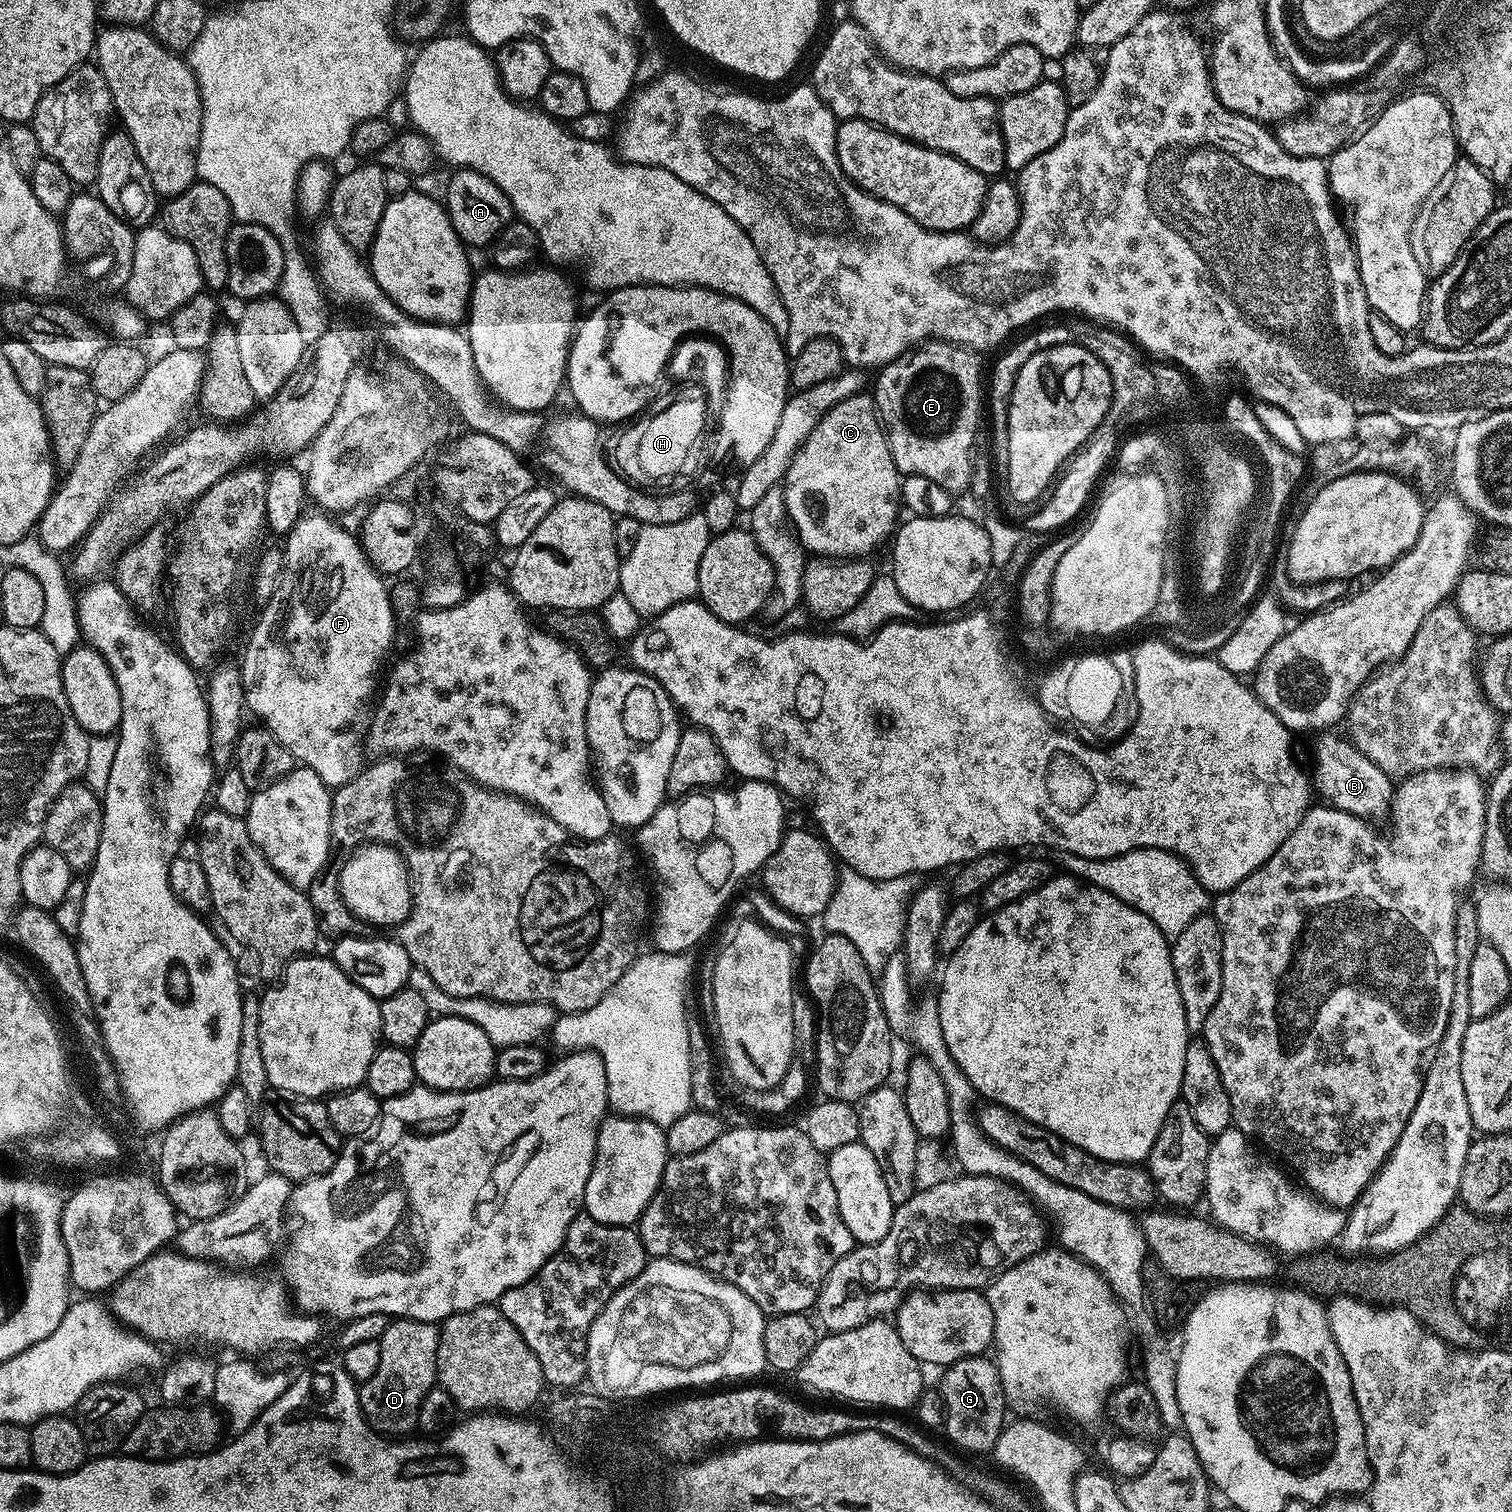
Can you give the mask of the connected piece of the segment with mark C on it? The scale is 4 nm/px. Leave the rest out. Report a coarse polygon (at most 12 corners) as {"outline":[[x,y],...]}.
{"outline":[[871,395],[838,402],[782,487],[809,553],[864,558],[902,473]]}

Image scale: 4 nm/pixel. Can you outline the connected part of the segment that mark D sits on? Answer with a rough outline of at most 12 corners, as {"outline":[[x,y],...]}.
{"outline":[[396,1318],[374,1378],[359,1385],[368,1425],[385,1438],[417,1431],[438,1384],[440,1329]]}

